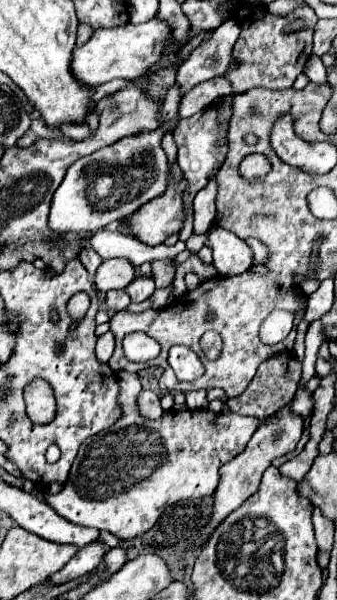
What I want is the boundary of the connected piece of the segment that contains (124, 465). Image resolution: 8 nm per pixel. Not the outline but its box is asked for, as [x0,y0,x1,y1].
[47,371,259,539]

